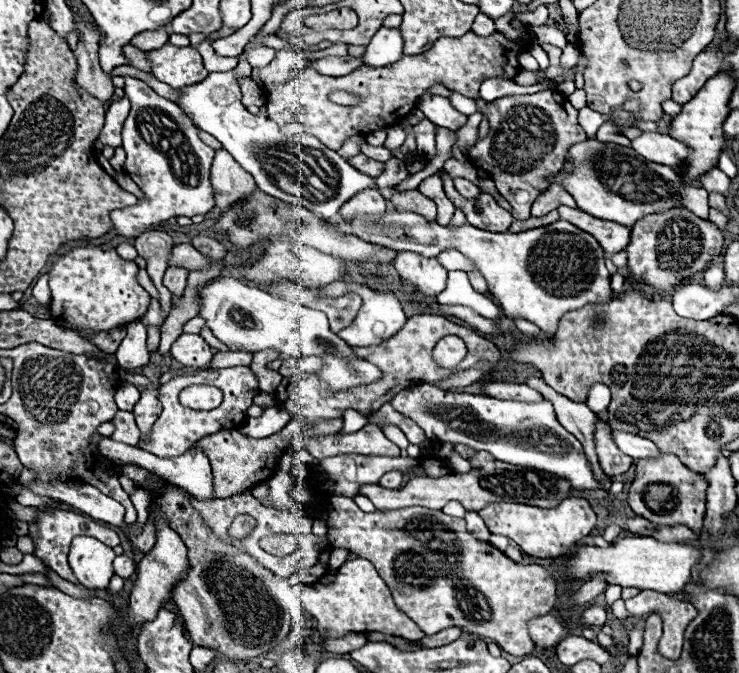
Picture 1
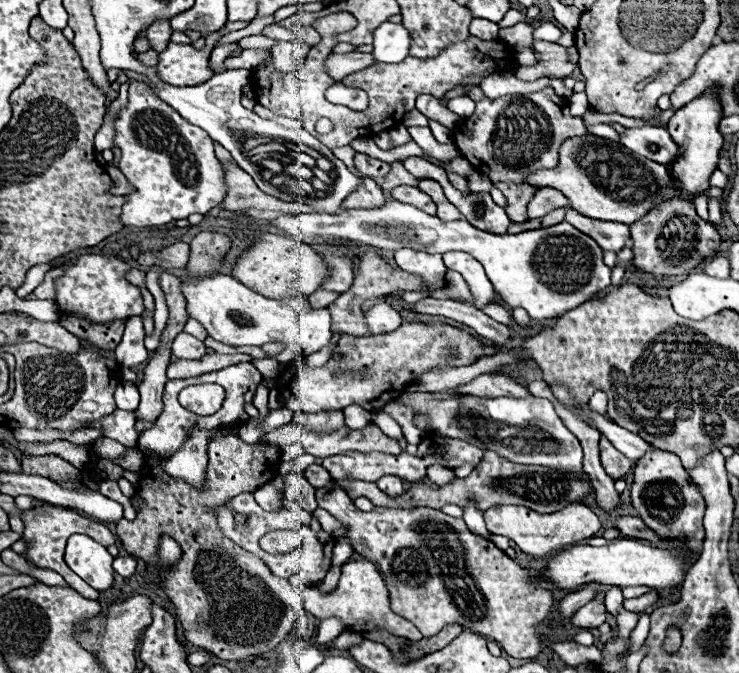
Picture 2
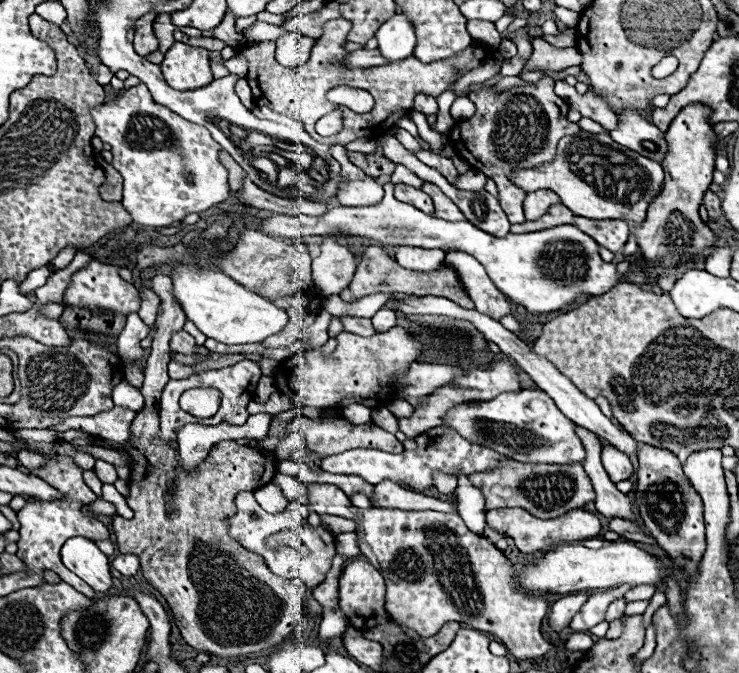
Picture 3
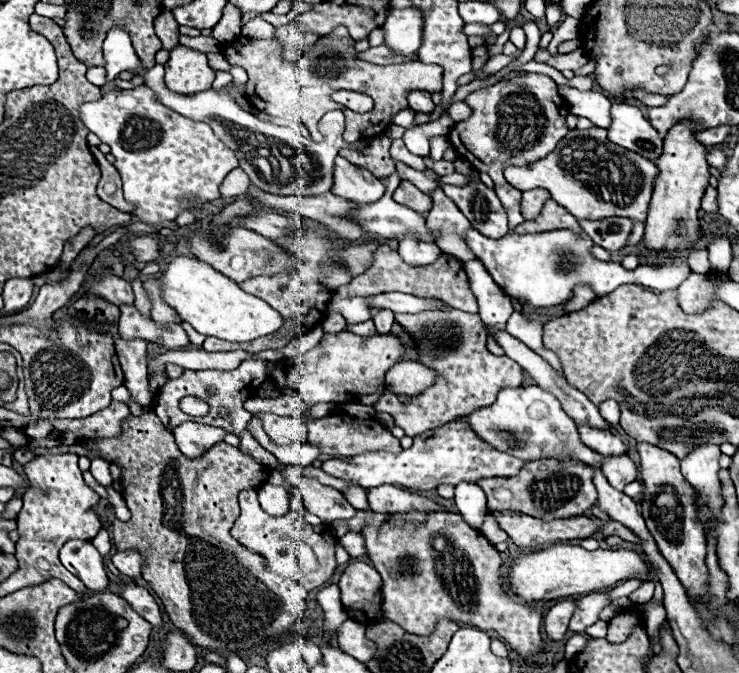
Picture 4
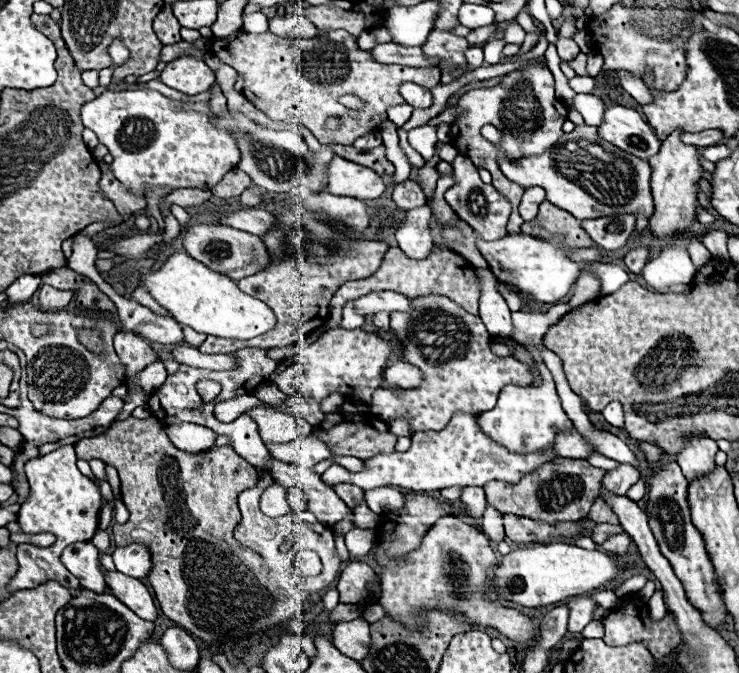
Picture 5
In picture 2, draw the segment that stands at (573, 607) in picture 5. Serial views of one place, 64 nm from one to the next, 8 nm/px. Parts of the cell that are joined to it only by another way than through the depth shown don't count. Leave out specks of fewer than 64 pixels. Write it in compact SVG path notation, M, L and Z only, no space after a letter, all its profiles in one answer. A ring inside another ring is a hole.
M590 600L586 606L582 606L574 616L572 616L572 624L578 628L598 628L600 624L606 622L606 606L604 600Z

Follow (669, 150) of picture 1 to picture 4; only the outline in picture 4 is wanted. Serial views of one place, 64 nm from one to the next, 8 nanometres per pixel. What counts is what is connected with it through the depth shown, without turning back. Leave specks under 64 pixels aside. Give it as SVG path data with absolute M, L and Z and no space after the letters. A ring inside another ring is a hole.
M612 104L610 116L612 116L612 124L608 128L608 140L648 160L660 156L662 138L652 128L652 124L646 118L642 118L642 112L636 106Z

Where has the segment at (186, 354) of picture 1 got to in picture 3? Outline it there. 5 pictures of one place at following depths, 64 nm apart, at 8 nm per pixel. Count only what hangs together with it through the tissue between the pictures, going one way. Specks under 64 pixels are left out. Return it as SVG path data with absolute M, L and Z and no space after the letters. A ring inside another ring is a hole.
M180 330L180 332L172 334L172 338L170 338L170 350L172 352L180 352L180 354L196 354L200 348L196 346L194 338L188 332Z

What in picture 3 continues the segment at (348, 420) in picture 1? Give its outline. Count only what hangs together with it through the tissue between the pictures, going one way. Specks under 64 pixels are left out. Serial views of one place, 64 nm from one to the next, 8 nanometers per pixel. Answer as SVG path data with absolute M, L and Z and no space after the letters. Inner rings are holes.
M352 404L344 408L344 418L350 420L352 424L366 424L372 418L372 408L362 406L362 404Z

